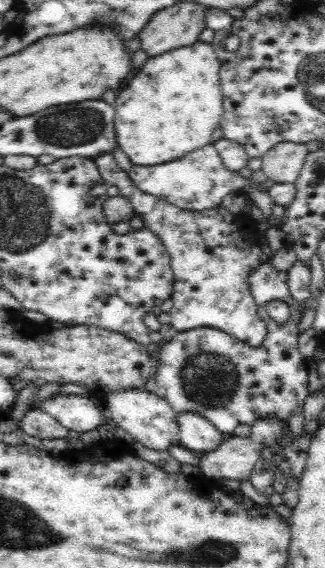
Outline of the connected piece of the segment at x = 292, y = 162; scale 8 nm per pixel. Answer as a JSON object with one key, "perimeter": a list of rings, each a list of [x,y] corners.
{"perimeter":[[[278,143],[261,156],[261,169],[276,183],[287,182],[294,185],[308,153],[305,144]]]}

